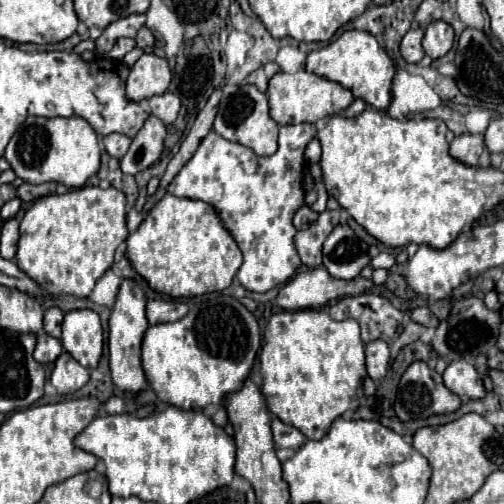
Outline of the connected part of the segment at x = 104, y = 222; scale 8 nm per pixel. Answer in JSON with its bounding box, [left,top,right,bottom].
[17,186,129,298]

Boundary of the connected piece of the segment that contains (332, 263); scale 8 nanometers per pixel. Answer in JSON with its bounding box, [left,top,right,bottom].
[323,224,369,280]

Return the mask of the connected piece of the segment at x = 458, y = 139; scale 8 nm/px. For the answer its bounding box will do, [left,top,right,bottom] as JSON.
[449,134,485,166]

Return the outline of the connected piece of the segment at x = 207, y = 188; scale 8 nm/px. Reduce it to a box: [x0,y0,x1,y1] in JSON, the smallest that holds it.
[167,124,315,292]

